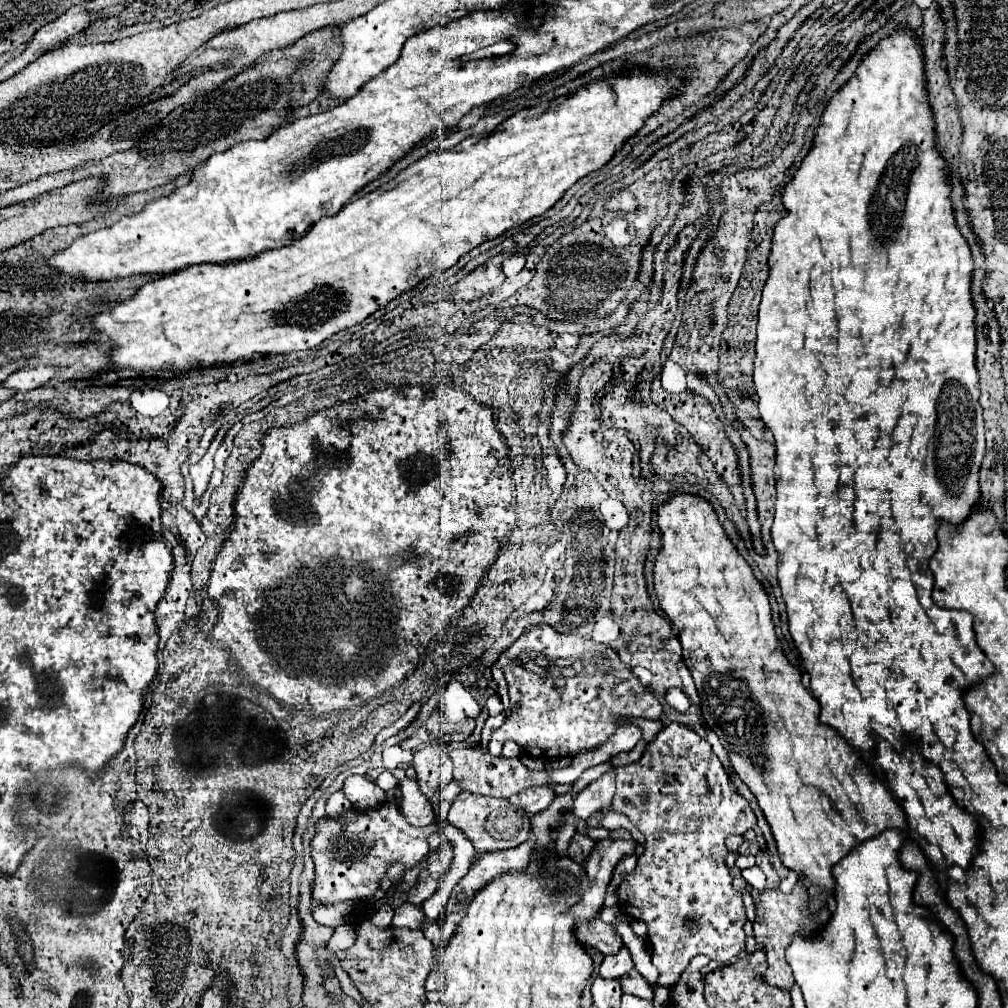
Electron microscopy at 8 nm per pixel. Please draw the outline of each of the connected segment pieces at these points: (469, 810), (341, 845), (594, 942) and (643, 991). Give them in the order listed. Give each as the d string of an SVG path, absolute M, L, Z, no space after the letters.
M462 790L456 796L448 814L448 822L460 828L472 840L476 852L514 848L530 838L530 818L520 806L502 798L474 796L472 792L466 792L466 790Z
M384 802L378 808L372 810L364 810L358 812L356 808L346 810L342 816L332 818L332 816L324 816L316 822L316 832L310 840L310 848L312 848L312 860L314 860L314 882L312 882L312 908L318 904L336 904L336 902L354 902L360 904L362 910L366 906L372 906L370 902L376 902L374 894L380 890L380 886L384 884L384 880L388 878L388 868L392 864L404 864L404 870L414 868L416 864L420 864L426 854L430 852L430 844L428 838L430 834L440 832L438 824L428 824L428 826L410 826L406 822L406 818L402 816L398 804L394 802Z
M594 916L594 920L580 920L574 934L582 946L596 948L602 954L616 954L622 946L622 938L616 928L602 922L598 916Z
M632 968L628 974L624 974L620 978L620 984L622 984L622 992L634 994L634 996L640 996L640 998L646 998L646 1000L654 998L650 984L642 978L642 974L636 968Z

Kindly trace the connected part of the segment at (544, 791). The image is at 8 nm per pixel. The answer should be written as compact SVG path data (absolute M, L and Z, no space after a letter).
M546 786L528 788L528 790L522 790L522 792L518 794L520 806L522 806L528 814L538 814L538 812L542 812L544 808L548 808L548 806L552 804L554 798L556 798L556 794L552 792L552 788L546 788Z

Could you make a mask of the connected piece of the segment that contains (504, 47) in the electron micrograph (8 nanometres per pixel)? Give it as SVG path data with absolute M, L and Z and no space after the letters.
M498 42L498 44L492 44L488 48L482 48L482 50L476 50L474 54L468 54L468 56L480 56L480 58L490 58L490 56L504 56L504 54L510 54L514 50L514 44L512 42Z

